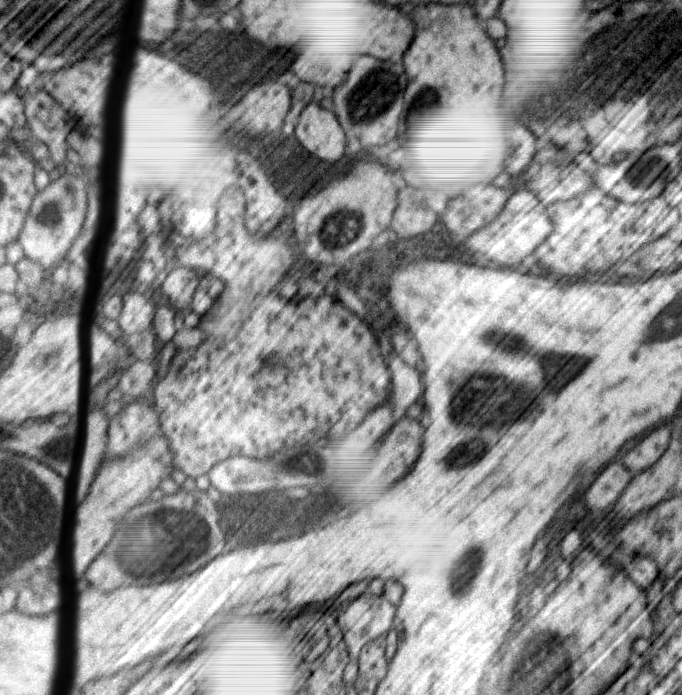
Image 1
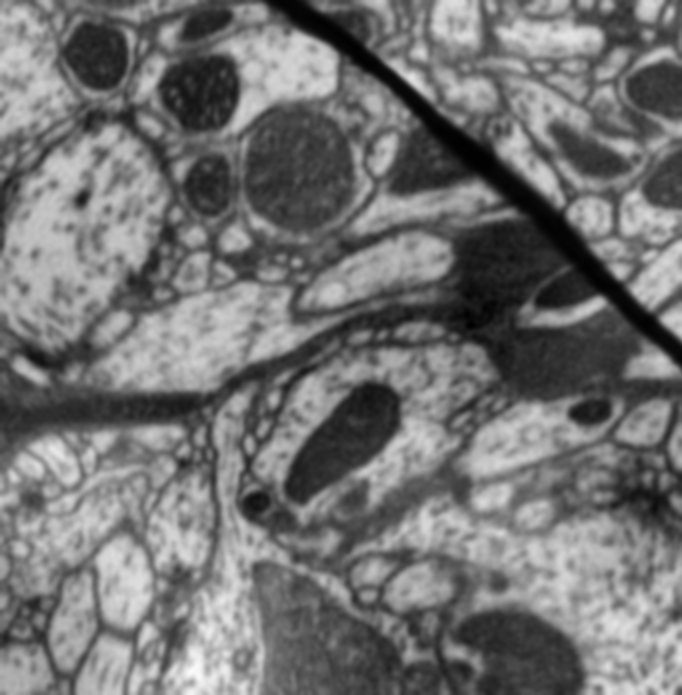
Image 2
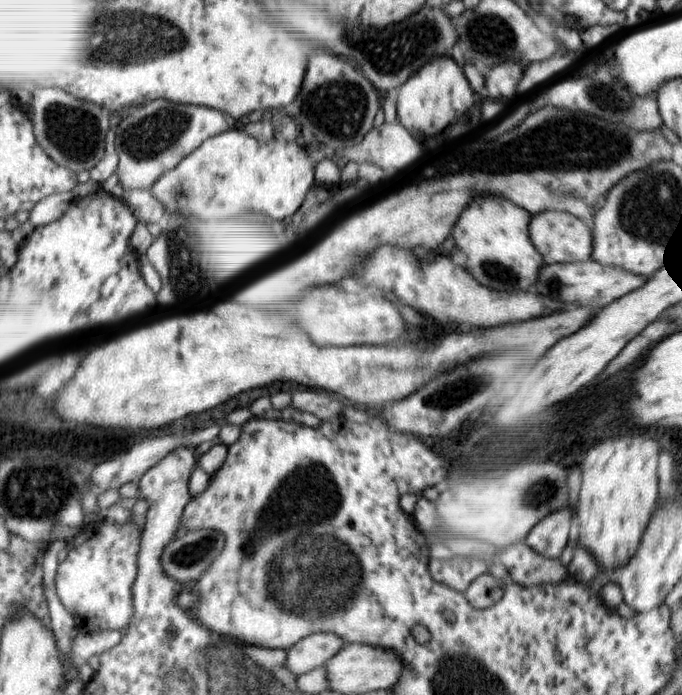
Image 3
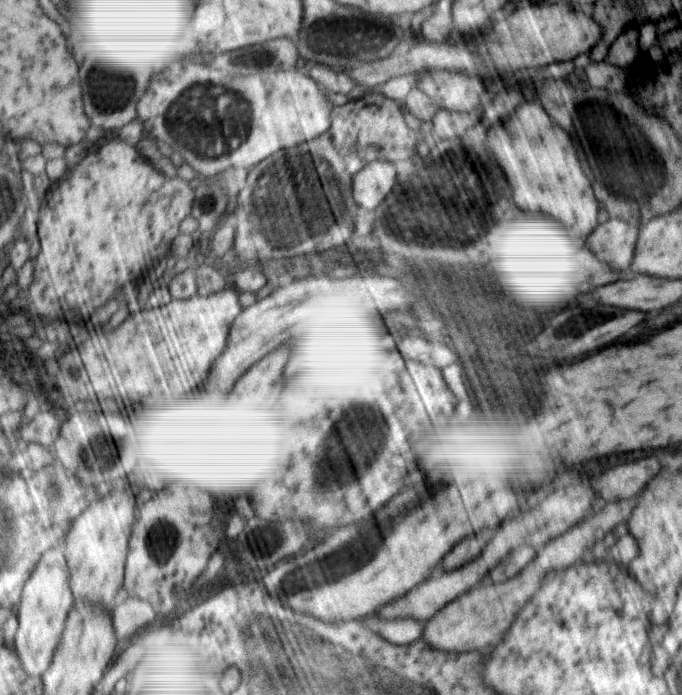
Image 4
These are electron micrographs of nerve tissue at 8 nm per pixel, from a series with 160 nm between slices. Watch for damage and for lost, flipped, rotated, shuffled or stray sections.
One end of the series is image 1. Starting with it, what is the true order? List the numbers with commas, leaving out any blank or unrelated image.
1, 4, 2, 3

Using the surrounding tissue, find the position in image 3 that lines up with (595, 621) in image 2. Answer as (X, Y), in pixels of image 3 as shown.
(513, 692)

